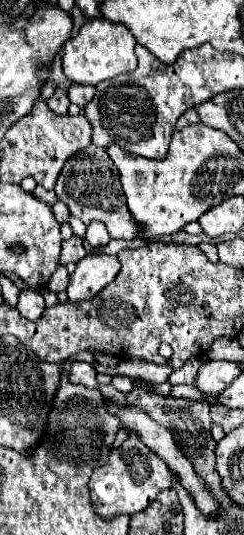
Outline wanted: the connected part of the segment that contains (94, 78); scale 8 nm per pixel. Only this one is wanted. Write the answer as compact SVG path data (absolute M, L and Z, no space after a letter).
M106 18L88 20L76 36L72 36L64 46L62 56L62 68L66 78L72 84L92 84L96 86L102 80L114 78L124 72L132 72L136 68L136 54L134 54L136 40L130 34L130 30L122 24L114 24Z

